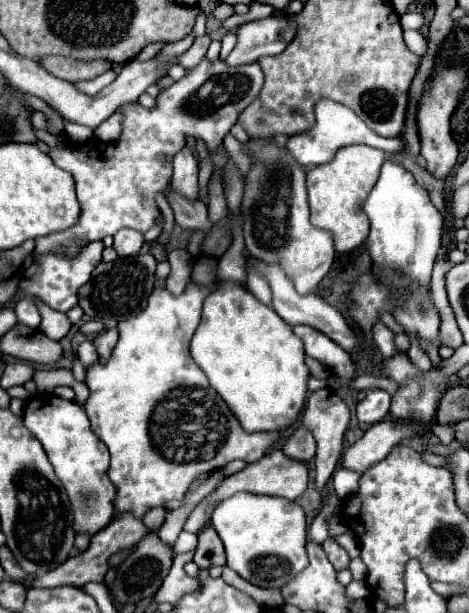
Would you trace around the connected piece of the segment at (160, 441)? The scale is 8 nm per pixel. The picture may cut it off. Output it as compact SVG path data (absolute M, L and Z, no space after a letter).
M189 282L179 296L171 294L167 288L155 288L147 308L139 316L119 322L119 342L109 362L105 366L95 364L87 370L91 396L85 404L85 412L91 420L91 430L109 446L111 452L109 478L117 488L115 516L123 512L143 516L147 508L163 506L167 500L183 500L191 482L199 474L223 468L233 460L257 462L281 438L281 432L255 432L255 436L247 436L247 432L239 428L235 414L209 386L207 376L189 354L191 336L201 322L203 300L215 288L217 284L199 286Z

